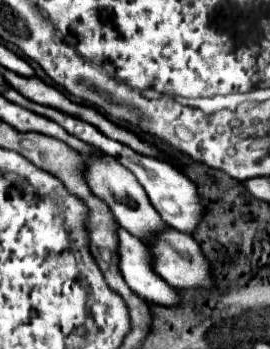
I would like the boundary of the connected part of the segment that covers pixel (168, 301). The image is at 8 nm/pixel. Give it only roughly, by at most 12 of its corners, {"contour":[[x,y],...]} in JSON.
{"contour":[[119,228],[119,268],[135,294],[173,308],[177,288],[149,266],[149,250]]}

